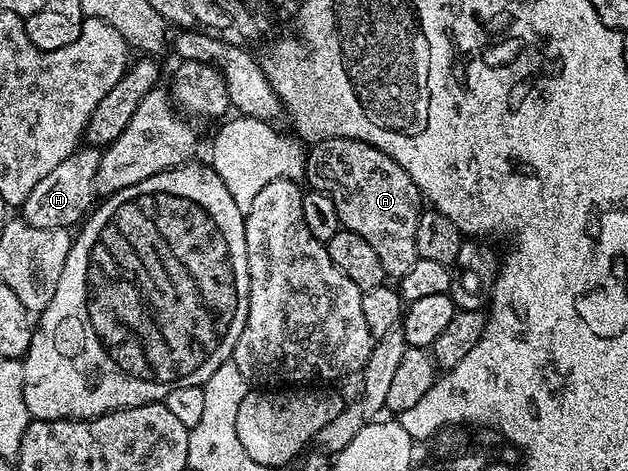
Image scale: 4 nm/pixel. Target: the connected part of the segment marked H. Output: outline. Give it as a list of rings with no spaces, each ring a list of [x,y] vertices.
[[[85,145],[76,149],[69,157],[65,157],[65,161],[61,161],[61,165],[57,165],[57,169],[53,169],[53,173],[48,173],[35,186],[33,193],[25,197],[21,218],[29,225],[33,225],[33,229],[61,229],[62,227],[71,229],[82,224],[97,199],[95,174],[99,168],[100,154],[100,148]]]

